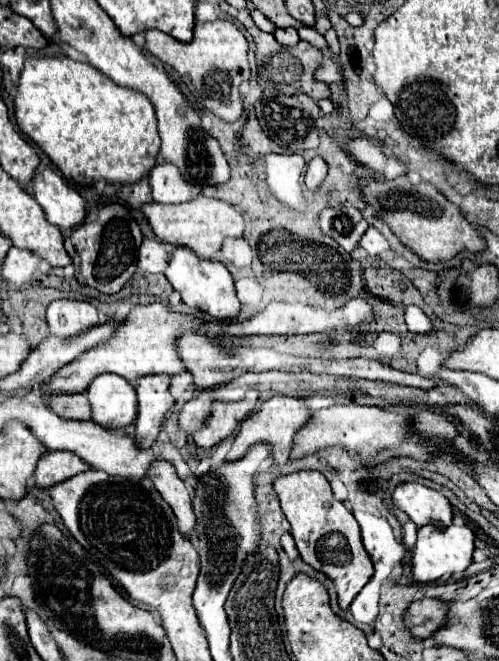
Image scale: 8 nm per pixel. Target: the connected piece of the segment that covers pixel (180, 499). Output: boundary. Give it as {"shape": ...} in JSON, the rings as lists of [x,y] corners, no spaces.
{"shape":[[[154,461],[152,469],[148,471],[148,477],[152,479],[162,499],[172,507],[180,531],[186,535],[186,539],[192,539],[194,543],[194,511],[190,503],[192,497],[184,481],[176,475],[176,469],[168,461]]]}

